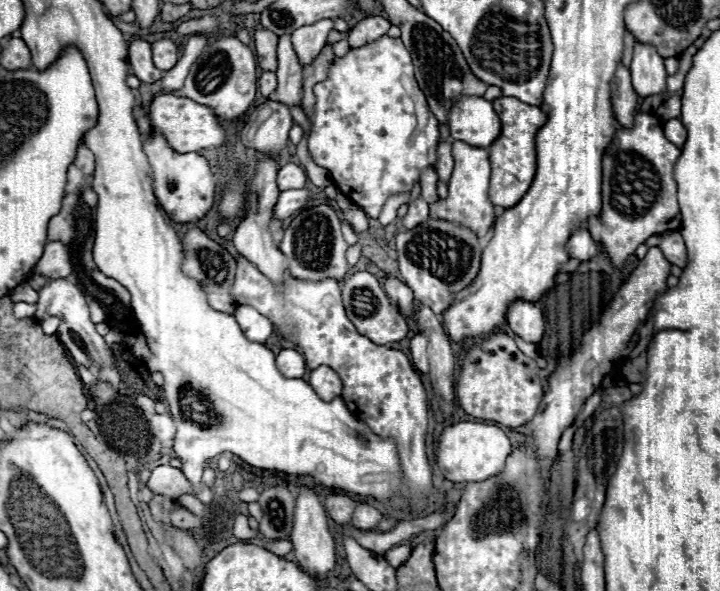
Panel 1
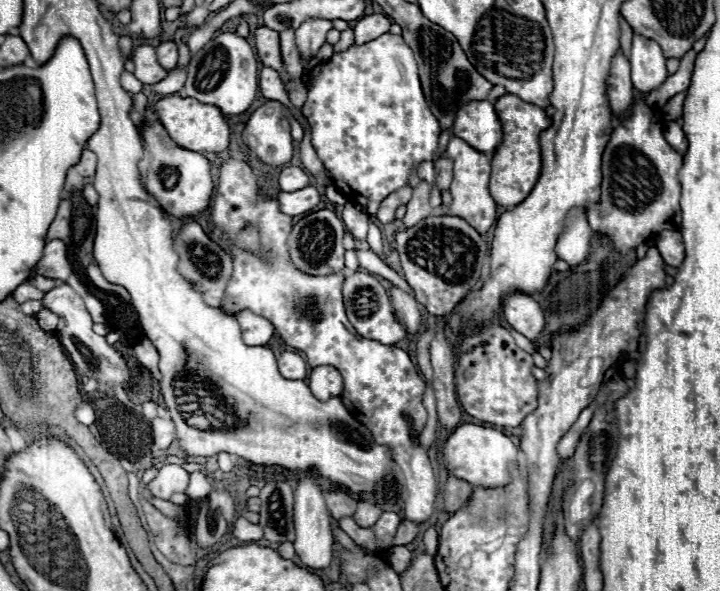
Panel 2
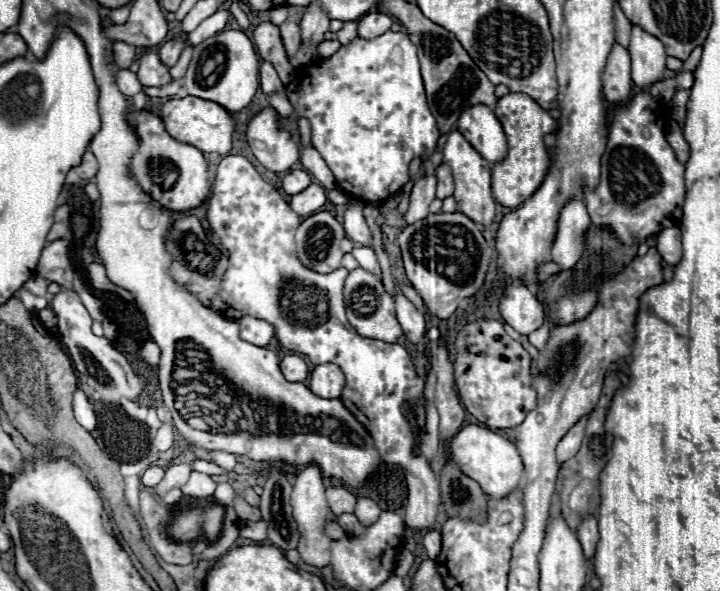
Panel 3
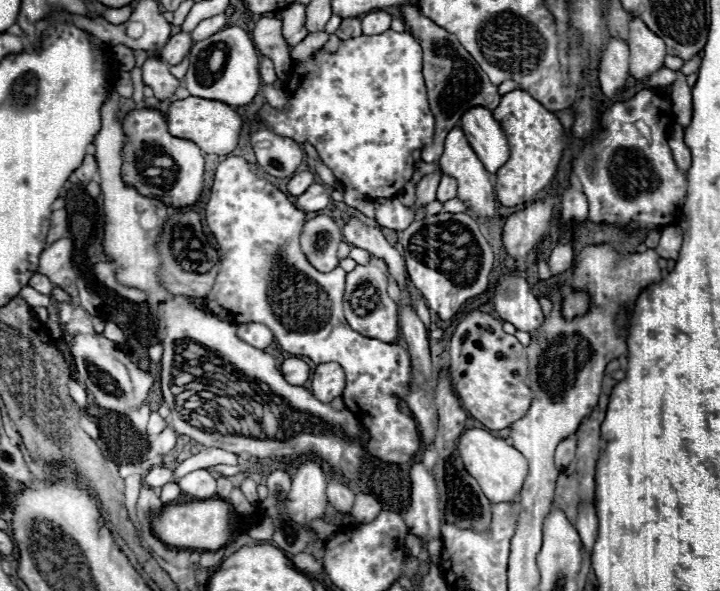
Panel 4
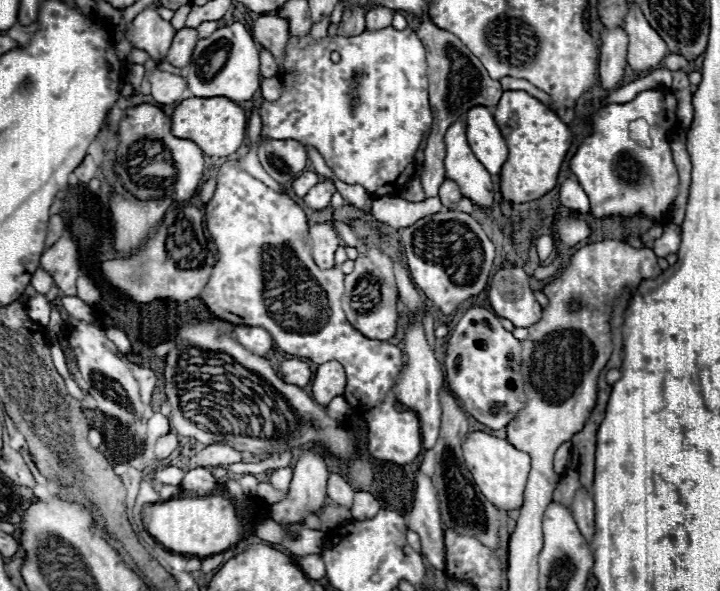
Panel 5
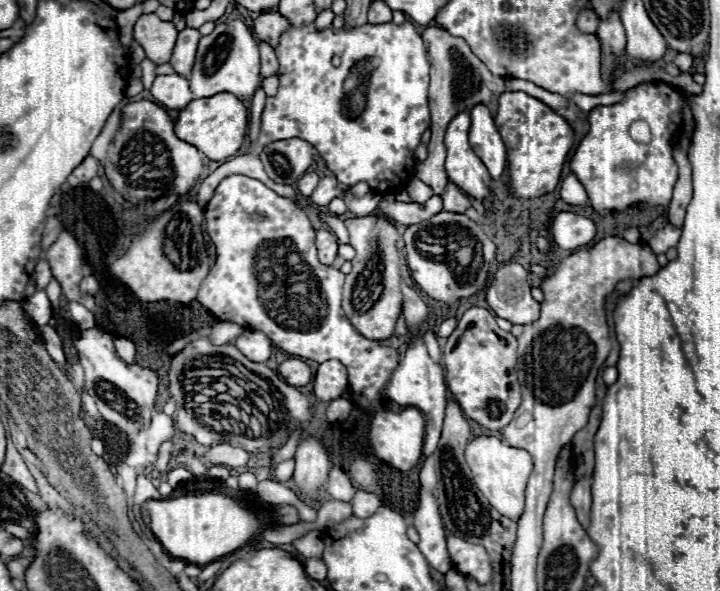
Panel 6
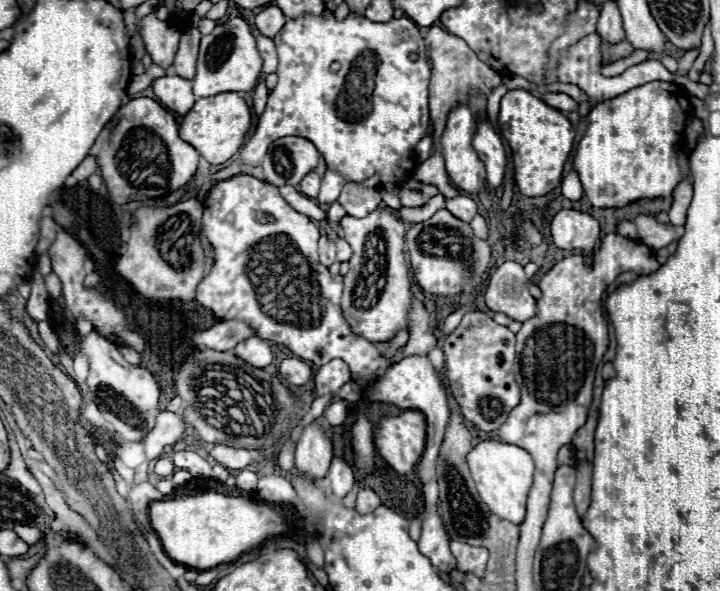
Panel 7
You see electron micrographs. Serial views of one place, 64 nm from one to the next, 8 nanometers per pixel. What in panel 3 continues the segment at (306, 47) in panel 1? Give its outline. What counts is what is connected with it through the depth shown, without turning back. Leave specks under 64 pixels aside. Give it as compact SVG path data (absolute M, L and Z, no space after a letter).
M310 6L300 22L300 40L302 44L320 44L324 42L324 34L328 32L330 18L318 8Z

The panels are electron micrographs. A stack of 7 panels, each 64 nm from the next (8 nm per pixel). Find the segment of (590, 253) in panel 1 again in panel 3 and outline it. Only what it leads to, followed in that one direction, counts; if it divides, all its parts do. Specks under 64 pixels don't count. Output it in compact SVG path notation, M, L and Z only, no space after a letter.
M572 200L562 208L558 220L558 234L552 246L552 262L560 264L564 270L572 268L584 252L586 232L590 228L590 216L582 200Z

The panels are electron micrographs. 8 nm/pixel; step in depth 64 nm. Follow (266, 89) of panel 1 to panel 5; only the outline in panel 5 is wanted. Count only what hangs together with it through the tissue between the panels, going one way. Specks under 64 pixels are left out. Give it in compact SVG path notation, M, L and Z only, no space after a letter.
M260 50L260 74L262 78L274 78L276 76L276 62L268 50Z

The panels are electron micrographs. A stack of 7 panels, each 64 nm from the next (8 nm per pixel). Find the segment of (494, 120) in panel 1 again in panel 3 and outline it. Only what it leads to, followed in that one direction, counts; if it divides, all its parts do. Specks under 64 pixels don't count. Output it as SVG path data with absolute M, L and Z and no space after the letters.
M474 104L460 114L456 130L478 150L492 166L506 156L506 136L502 124L486 104Z

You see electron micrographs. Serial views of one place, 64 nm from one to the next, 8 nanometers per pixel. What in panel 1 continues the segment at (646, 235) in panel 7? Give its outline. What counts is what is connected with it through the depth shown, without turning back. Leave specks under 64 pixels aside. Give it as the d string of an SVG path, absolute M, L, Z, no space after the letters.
M664 232L662 234L662 242L660 242L660 250L664 252L664 256L674 264L674 266L680 266L680 268L686 268L686 262L688 262L688 254L686 254L686 246L684 246L684 240L680 236L680 232Z

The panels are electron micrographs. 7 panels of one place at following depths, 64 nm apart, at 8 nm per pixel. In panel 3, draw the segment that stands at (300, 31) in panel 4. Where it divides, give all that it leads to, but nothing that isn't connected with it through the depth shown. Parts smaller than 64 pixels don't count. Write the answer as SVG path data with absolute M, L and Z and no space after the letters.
M286 22L280 26L280 34L282 34L284 48L286 48L286 56L290 60L300 48L300 26L296 22Z

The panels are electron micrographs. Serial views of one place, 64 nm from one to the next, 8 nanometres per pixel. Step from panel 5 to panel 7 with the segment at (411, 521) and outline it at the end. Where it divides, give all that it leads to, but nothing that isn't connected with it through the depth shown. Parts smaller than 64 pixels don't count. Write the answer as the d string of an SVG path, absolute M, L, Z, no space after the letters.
M426 508L422 512L422 536L418 540L418 548L424 556L430 558L432 566L446 574L456 568L456 560L450 554L448 542L448 534L438 512L434 508Z

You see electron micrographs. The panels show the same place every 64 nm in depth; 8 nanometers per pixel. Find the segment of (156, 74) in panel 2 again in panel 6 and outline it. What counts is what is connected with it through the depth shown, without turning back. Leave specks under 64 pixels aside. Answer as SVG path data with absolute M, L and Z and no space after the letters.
M158 74L150 88L152 96L168 108L184 108L192 100L188 80L180 74Z

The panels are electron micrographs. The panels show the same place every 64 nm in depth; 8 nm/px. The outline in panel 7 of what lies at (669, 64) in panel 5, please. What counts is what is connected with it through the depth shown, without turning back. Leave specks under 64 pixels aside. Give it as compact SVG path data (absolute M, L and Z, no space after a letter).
M688 50L688 52L684 52L684 56L678 60L678 72L682 76L687 75L689 70L691 69L694 60L696 60L696 56L698 56L698 50Z

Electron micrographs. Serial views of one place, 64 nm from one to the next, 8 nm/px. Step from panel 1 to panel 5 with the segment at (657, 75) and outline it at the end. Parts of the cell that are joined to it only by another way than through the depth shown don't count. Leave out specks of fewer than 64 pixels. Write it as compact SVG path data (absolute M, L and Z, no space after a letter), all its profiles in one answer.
M630 4L624 30L630 38L628 64L636 74L642 76L648 70L654 70L664 60L664 56L668 54L664 40L646 22L644 14L640 12L640 8L636 4Z

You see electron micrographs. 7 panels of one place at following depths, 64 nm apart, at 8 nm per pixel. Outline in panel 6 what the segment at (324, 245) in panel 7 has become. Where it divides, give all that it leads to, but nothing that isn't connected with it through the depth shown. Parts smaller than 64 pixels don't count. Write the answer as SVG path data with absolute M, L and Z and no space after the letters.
M316 228L316 248L318 248L318 258L324 266L332 266L338 250L338 238L326 228Z

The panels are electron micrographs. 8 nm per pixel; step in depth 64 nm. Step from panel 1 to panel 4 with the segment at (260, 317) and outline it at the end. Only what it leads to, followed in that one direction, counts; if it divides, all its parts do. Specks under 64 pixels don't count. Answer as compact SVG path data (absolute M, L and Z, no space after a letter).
M256 322L240 324L240 326L238 326L238 336L240 336L244 342L248 342L248 344L252 344L254 348L260 348L260 350L268 348L268 346L272 344L272 340L274 340L270 328L268 328L266 324L256 324Z

